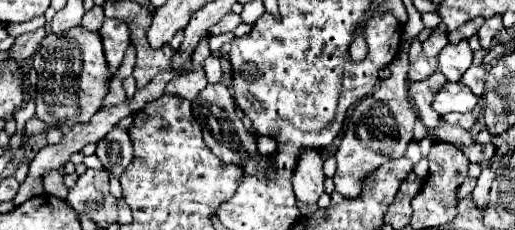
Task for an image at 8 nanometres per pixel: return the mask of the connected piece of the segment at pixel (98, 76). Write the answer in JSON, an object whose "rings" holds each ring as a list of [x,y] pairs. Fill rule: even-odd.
{"rings":[[[82,26],[58,36],[48,34],[34,54],[34,68],[38,72],[36,116],[50,126],[70,128],[72,124],[92,120],[110,92],[110,72],[100,34],[88,32]]]}

